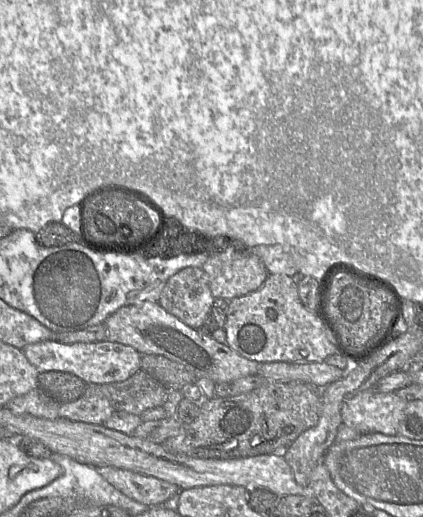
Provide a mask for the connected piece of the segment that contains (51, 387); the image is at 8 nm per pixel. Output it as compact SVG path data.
M61 371L39 372L38 384L39 388L60 404L77 400L88 386L78 376Z

